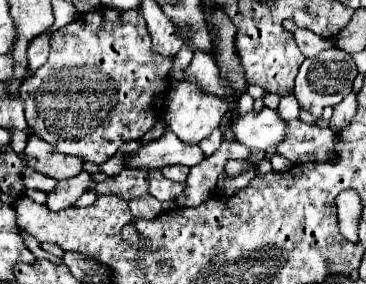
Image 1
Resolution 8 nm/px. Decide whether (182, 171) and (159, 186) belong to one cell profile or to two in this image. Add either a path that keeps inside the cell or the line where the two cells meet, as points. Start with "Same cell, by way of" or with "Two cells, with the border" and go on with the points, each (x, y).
Two cells, with the border (162, 169), (162, 174), (164, 174), (166, 178), (169, 178), (170, 180), (176, 182), (185, 182)

